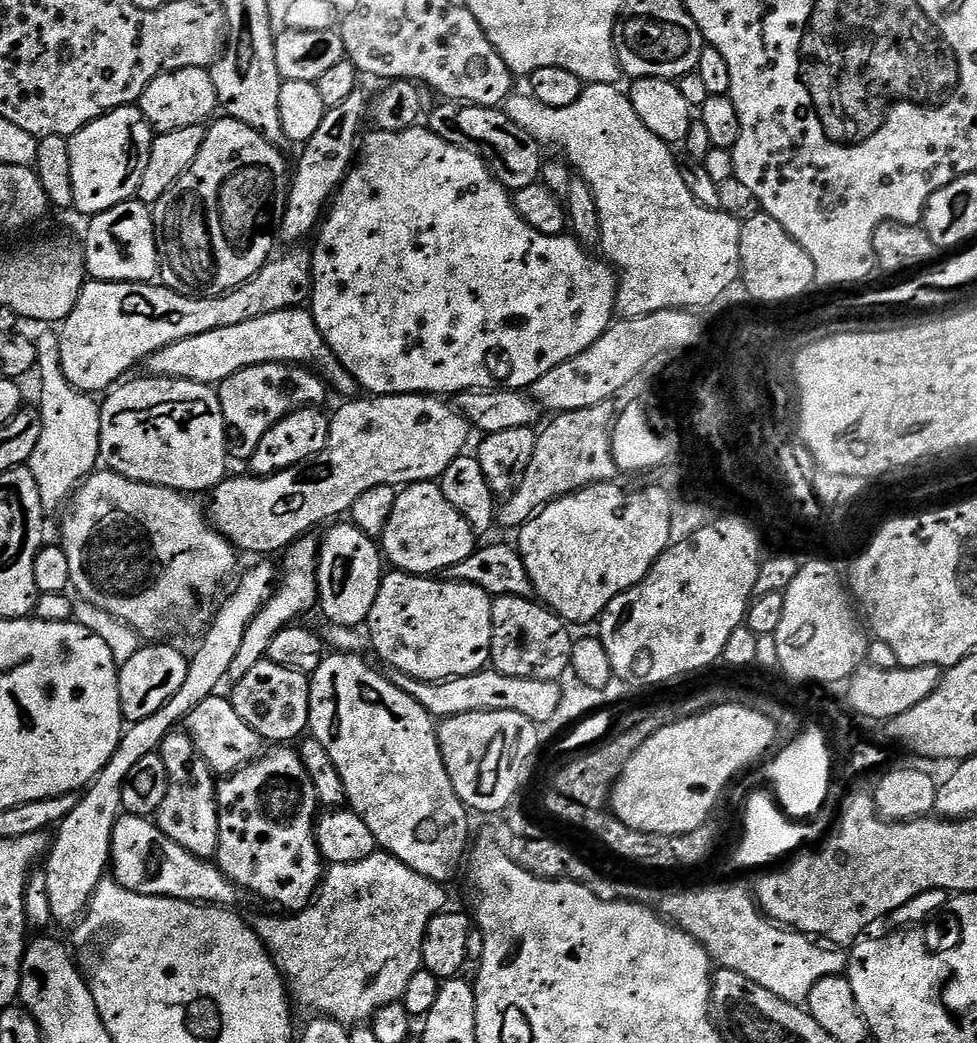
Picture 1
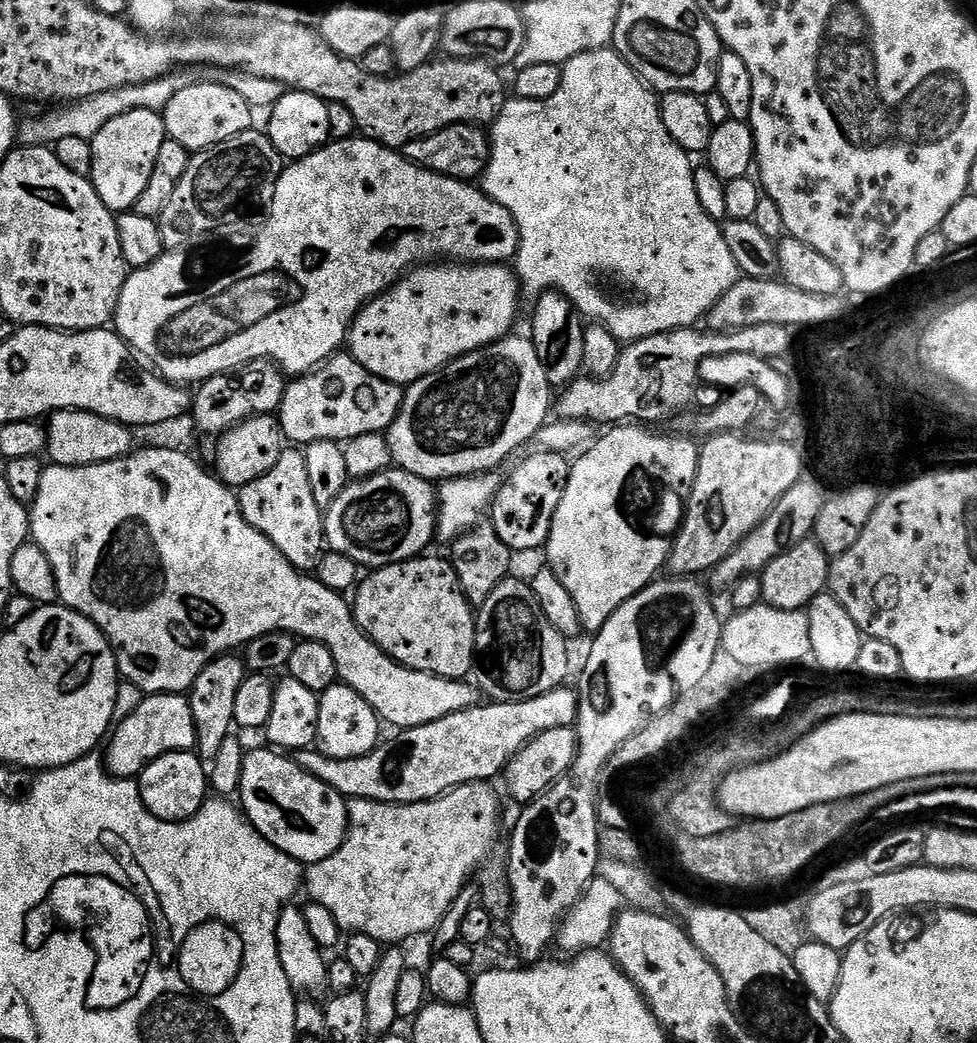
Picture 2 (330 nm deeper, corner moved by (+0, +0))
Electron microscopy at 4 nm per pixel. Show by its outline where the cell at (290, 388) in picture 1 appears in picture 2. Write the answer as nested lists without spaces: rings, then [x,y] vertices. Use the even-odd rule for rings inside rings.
[[[337,354],[315,372],[305,372],[287,381],[278,419],[285,441],[296,446],[335,440],[347,442],[362,434],[384,434],[396,421],[405,389],[366,370],[351,354]]]

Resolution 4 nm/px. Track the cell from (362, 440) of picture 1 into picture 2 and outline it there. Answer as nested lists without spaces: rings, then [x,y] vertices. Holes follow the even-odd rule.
[[[509,334],[496,344],[488,344],[485,348],[480,348],[476,352],[471,352],[465,356],[459,356],[457,360],[453,360],[445,368],[439,372],[432,372],[426,378],[422,378],[418,382],[407,385],[404,393],[404,401],[400,407],[400,413],[396,415],[396,421],[392,423],[392,427],[388,429],[386,435],[388,445],[392,451],[392,459],[405,472],[420,476],[429,482],[443,482],[445,480],[456,480],[459,476],[479,476],[486,472],[499,469],[499,464],[503,462],[507,456],[512,456],[524,443],[531,441],[536,433],[549,423],[550,413],[554,408],[554,387],[547,380],[546,370],[542,364],[542,359],[538,356],[538,351],[532,344],[531,339],[524,340],[517,334]]]

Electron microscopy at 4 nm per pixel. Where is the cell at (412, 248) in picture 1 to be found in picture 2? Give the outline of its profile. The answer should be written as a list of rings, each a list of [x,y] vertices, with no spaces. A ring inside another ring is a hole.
[[[456,262],[451,266],[420,266],[401,278],[393,288],[374,297],[356,315],[346,348],[361,366],[370,370],[370,374],[391,384],[407,386],[426,378],[432,372],[439,372],[459,356],[476,352],[488,344],[496,344],[504,339],[515,329],[512,327],[520,312],[520,296],[522,297],[520,278],[507,263]]]

